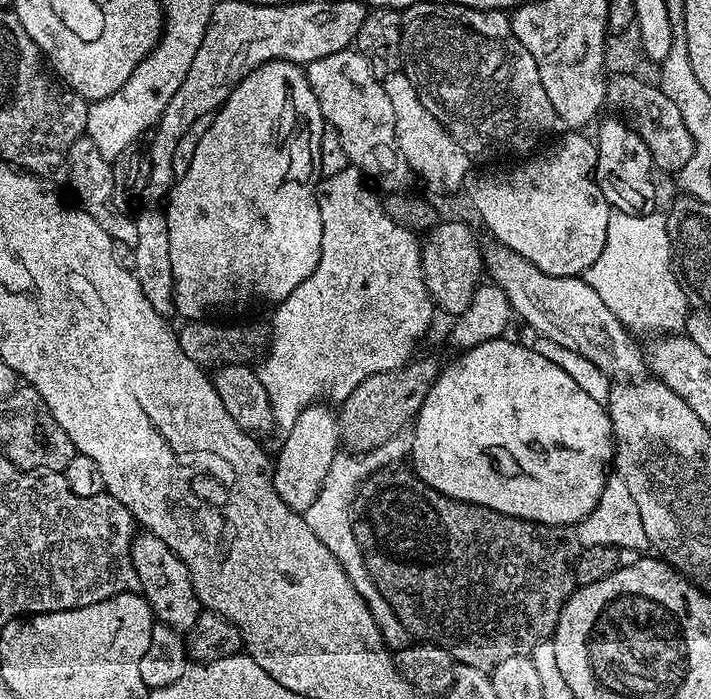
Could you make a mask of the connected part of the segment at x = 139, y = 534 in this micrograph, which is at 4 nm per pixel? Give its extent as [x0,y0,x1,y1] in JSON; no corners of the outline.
[130,530,202,634]

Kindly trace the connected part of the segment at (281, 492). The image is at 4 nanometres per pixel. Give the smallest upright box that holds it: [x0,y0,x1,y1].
[272,402,342,513]

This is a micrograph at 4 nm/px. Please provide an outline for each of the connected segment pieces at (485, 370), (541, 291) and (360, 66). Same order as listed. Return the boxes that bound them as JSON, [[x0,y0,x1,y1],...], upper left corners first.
[[411,338,614,525],[483,242,646,382],[306,50,410,192]]

